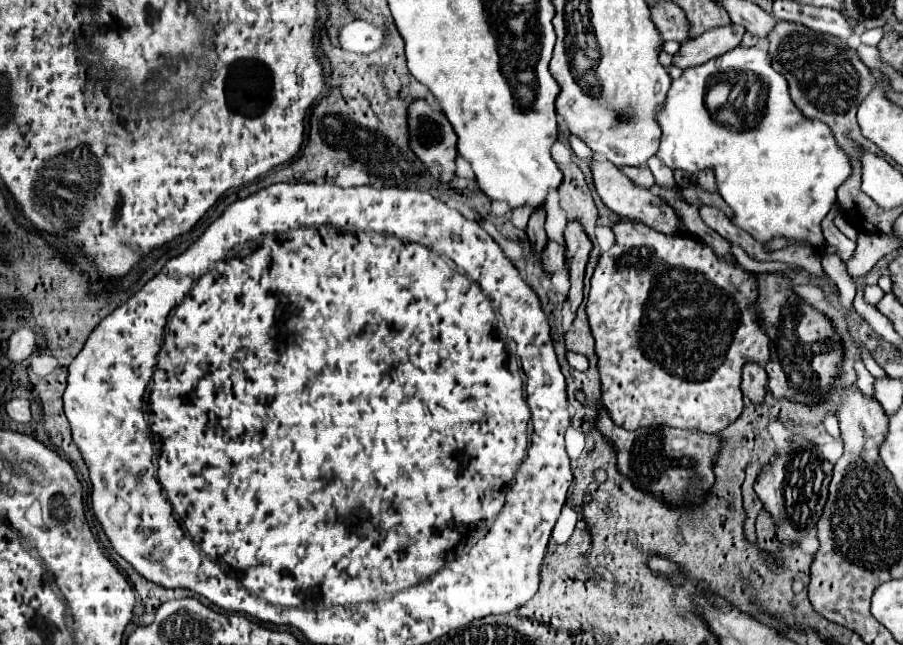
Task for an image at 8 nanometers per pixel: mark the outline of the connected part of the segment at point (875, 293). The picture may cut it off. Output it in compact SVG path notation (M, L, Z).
M878 285L866 286L865 287L865 300L873 306L873 308L877 308L877 304L879 304L879 300L883 298L884 292Z

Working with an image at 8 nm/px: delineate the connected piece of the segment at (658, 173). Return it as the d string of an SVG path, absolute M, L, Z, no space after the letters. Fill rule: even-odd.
M653 156L649 162L647 162L647 168L653 172L657 184L661 186L669 186L673 188L675 186L675 180L673 180L673 170L669 170L669 166L665 166L663 162L659 162L657 156Z

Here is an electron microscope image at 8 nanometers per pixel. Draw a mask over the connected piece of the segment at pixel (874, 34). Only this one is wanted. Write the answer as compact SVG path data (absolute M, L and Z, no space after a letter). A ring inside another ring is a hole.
M871 28L871 30L865 30L865 34L861 34L861 42L867 44L867 46L877 46L881 42L885 34L885 28Z

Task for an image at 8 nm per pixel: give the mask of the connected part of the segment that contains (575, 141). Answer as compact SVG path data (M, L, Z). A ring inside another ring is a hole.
M571 134L569 136L569 144L571 144L571 148L573 148L573 152L577 154L577 158L581 158L581 160L591 160L591 156L593 156L593 152L579 140L579 136L575 136L575 134Z

